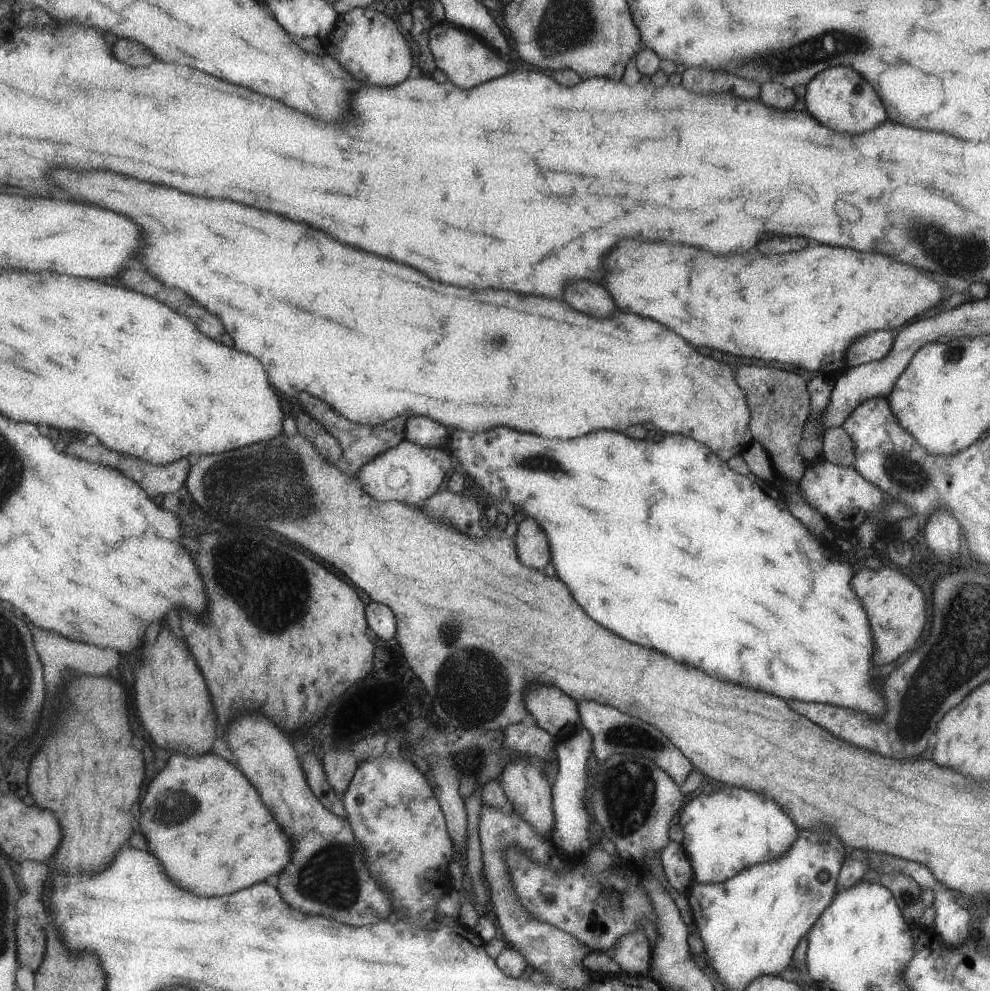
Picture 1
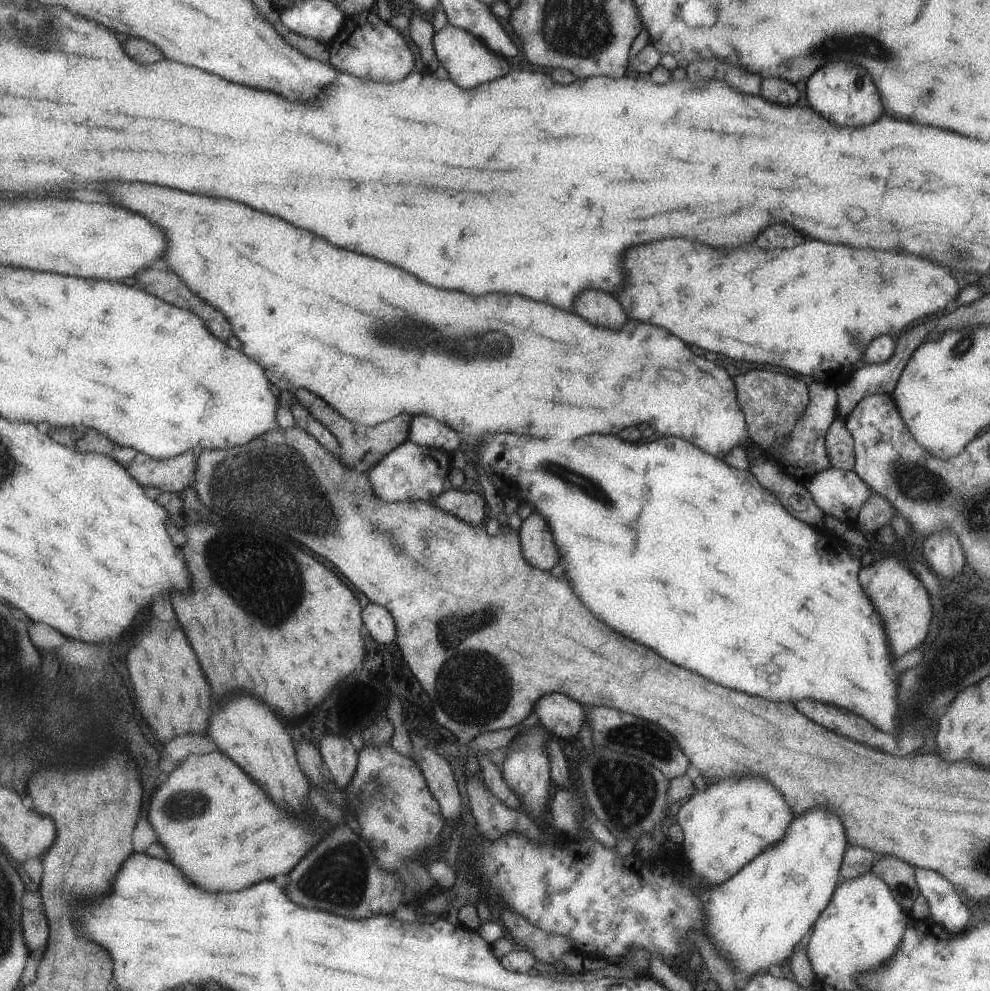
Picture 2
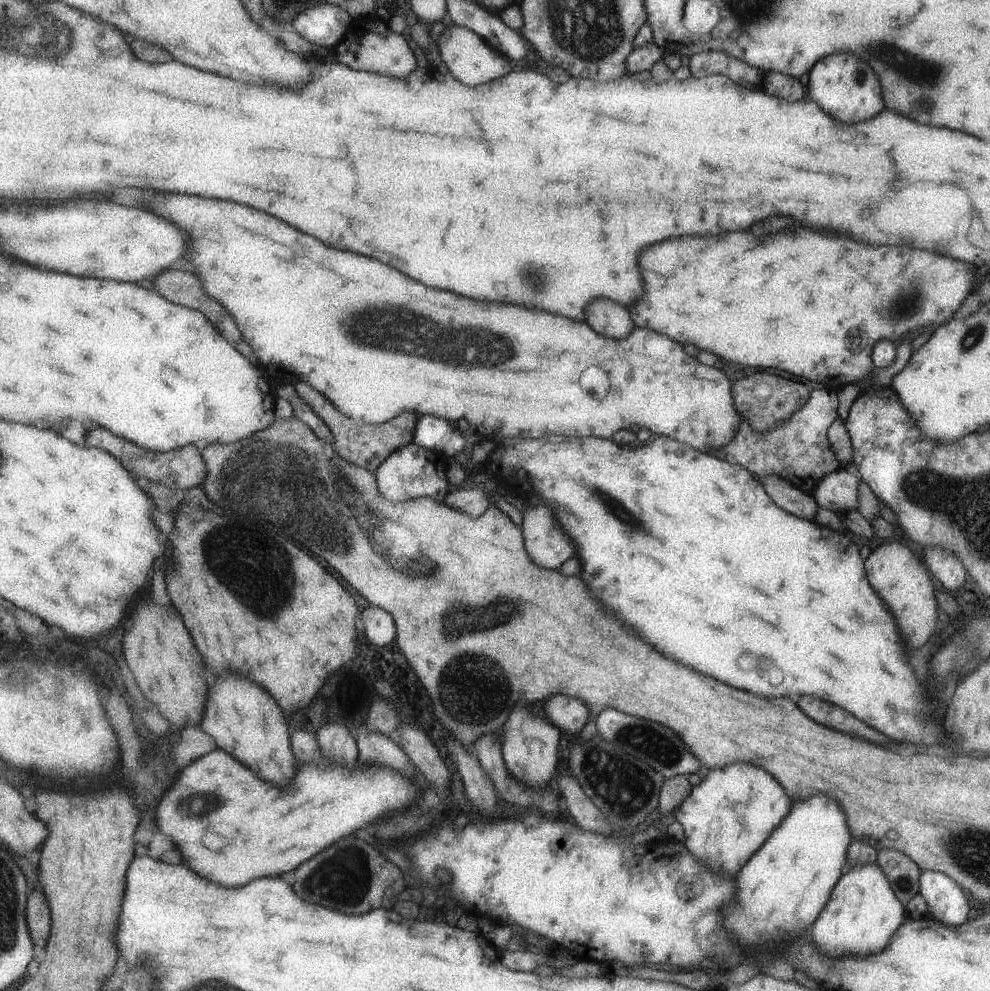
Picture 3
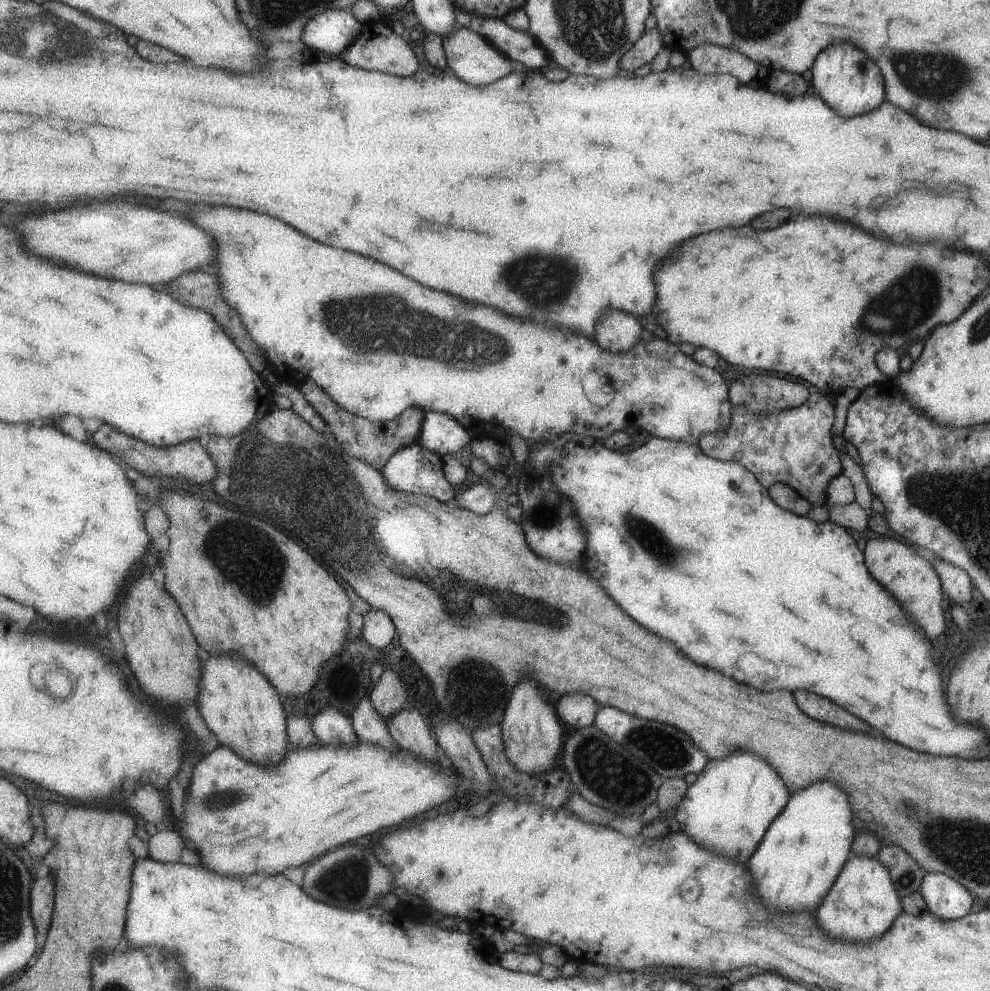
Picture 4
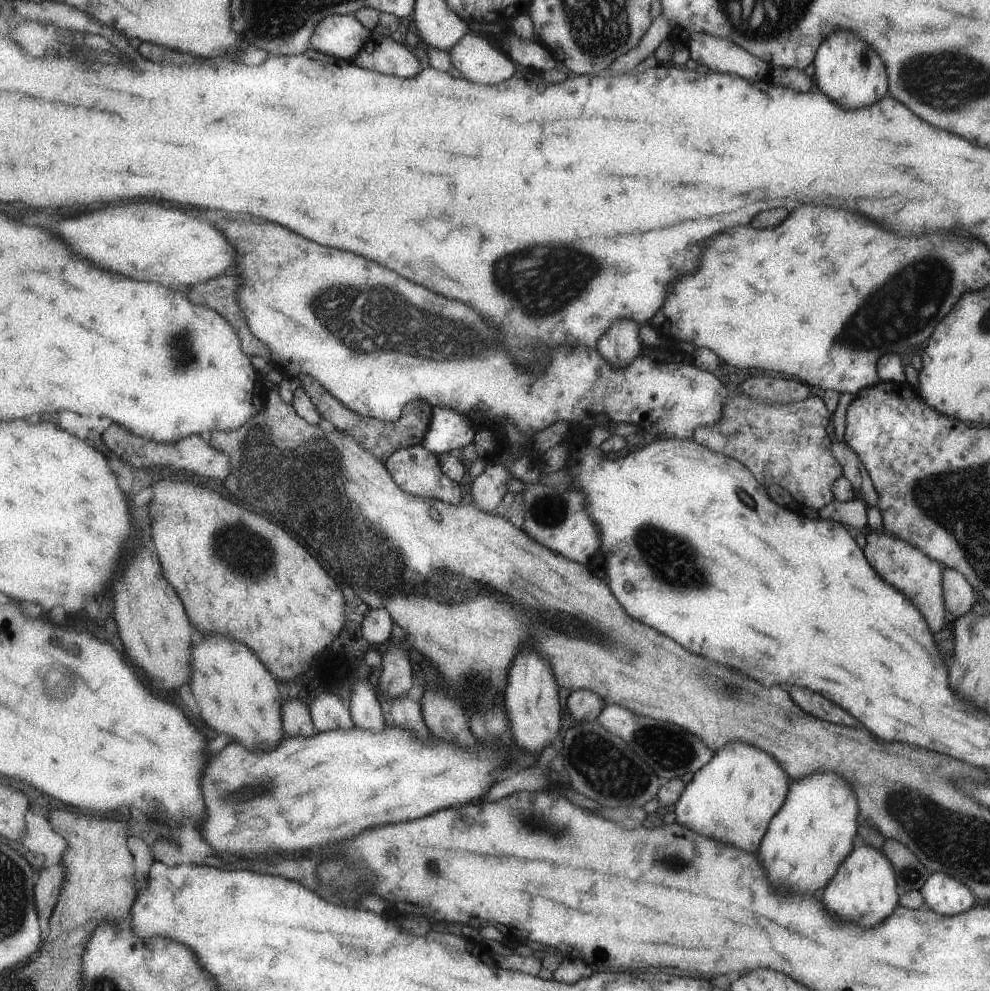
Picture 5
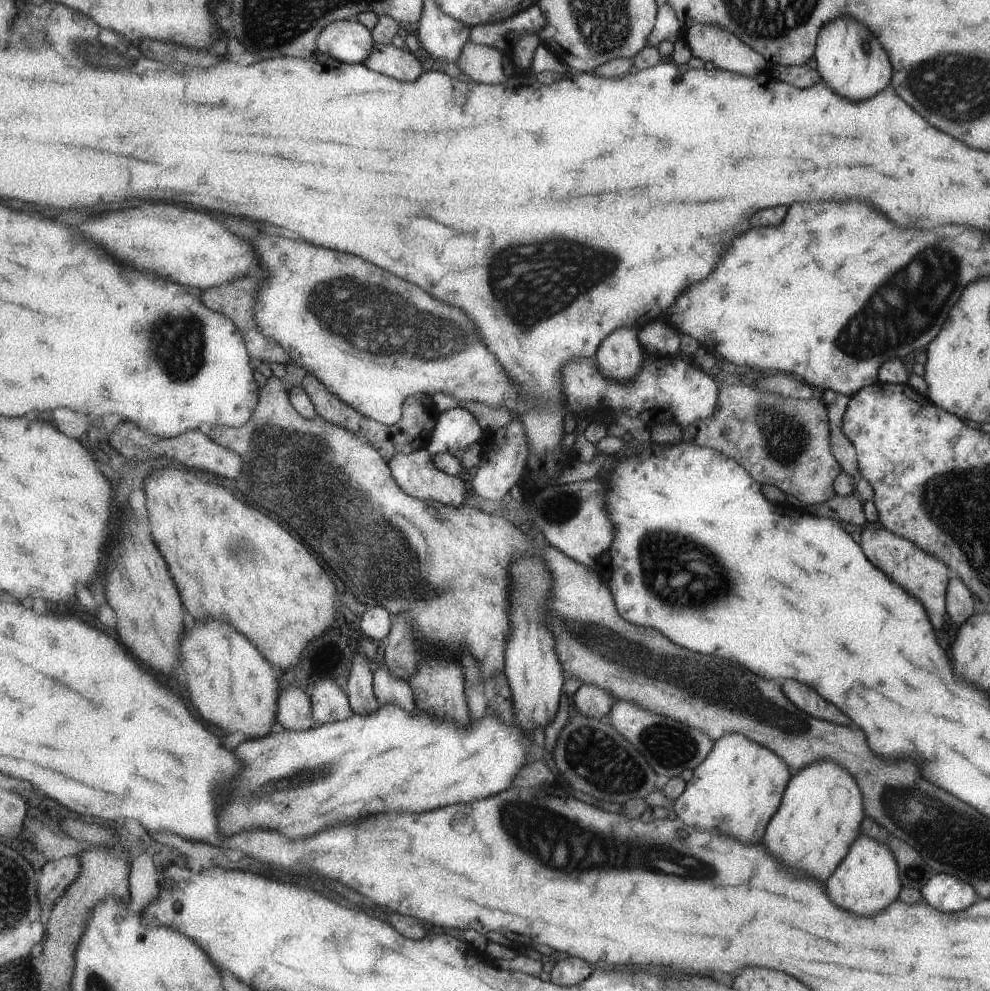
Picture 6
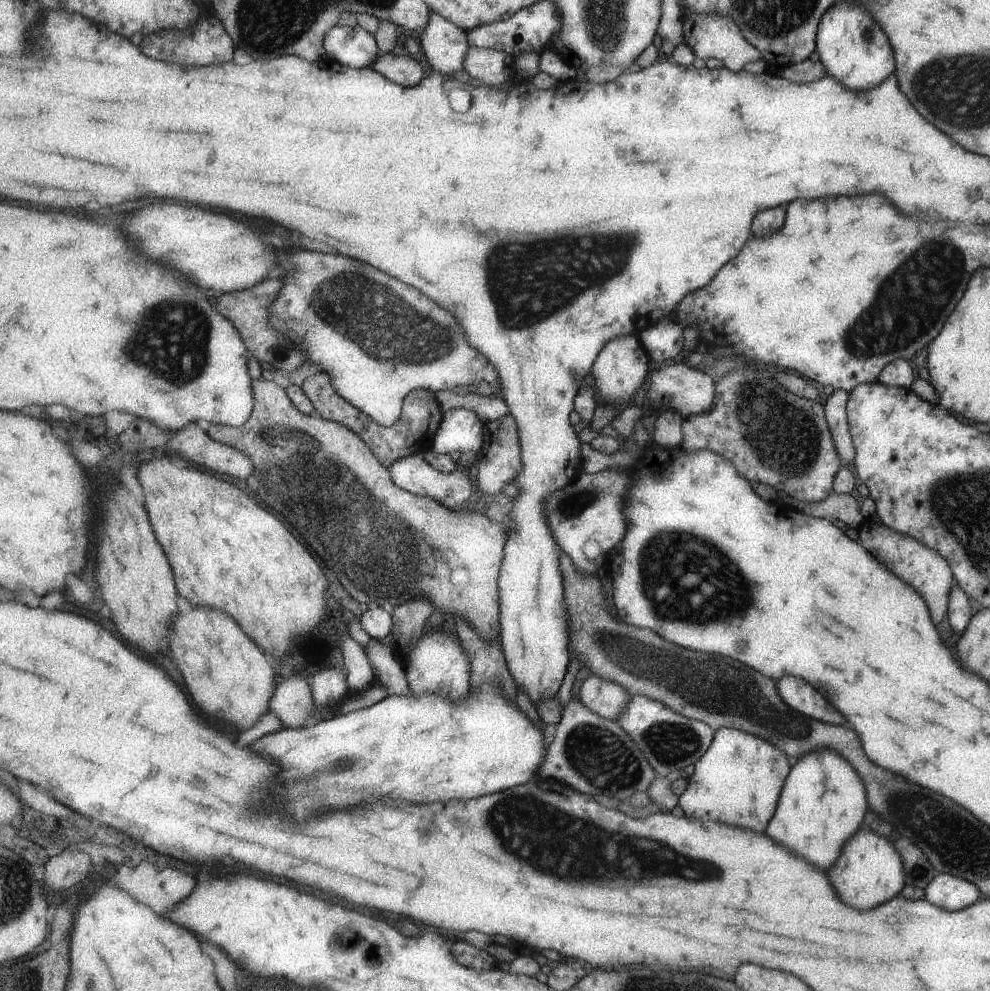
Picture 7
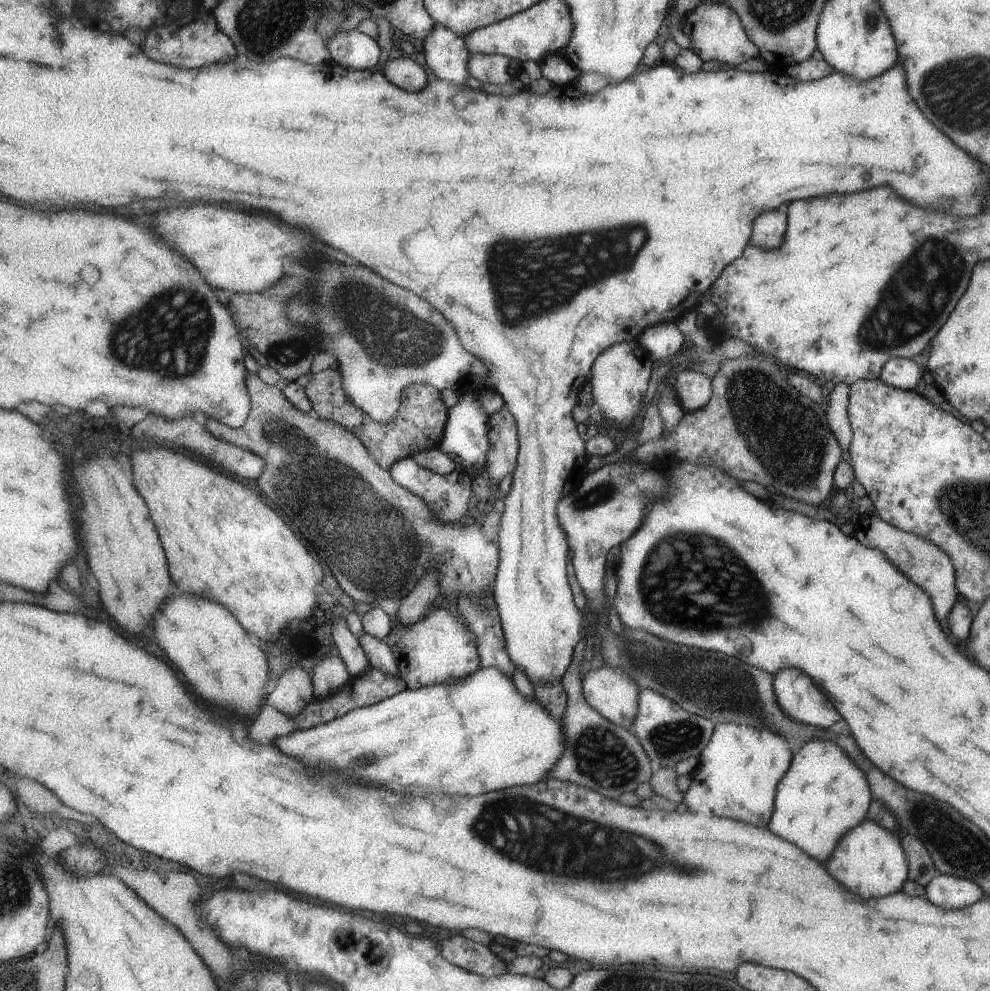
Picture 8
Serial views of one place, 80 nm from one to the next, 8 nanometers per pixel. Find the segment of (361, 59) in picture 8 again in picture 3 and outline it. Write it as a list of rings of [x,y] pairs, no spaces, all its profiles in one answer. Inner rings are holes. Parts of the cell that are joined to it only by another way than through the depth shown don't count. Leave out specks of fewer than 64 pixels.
[[[323,3],[300,12],[292,22],[305,40],[332,52],[348,34],[354,20],[345,6]]]

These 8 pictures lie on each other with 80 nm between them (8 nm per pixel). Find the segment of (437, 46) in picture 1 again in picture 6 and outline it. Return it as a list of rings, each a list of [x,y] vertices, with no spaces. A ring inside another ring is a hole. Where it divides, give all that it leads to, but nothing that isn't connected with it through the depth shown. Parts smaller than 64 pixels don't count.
[[[465,41],[455,64],[460,72],[473,82],[497,84],[515,74],[515,66],[511,66],[509,54],[501,54],[489,45],[477,44],[475,41]]]

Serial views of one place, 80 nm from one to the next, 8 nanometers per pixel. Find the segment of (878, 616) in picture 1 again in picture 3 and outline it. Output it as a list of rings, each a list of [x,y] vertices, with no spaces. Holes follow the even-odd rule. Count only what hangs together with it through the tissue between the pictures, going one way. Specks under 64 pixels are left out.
[[[883,542],[882,546],[871,550],[867,556],[865,572],[869,572],[869,584],[881,592],[881,600],[885,600],[885,604],[893,608],[893,616],[899,618],[897,624],[901,624],[901,632],[905,632],[905,644],[909,644],[909,648],[919,648],[925,644],[937,622],[937,604],[933,596],[933,582],[915,556],[899,542]]]

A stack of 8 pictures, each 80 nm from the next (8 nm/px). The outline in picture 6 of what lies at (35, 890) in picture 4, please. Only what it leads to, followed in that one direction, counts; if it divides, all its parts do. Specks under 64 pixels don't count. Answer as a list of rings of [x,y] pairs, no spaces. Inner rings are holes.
[[[69,856],[47,861],[41,868],[39,898],[43,907],[43,920],[49,922],[55,902],[63,896],[68,886],[80,875],[82,864],[79,858]]]

